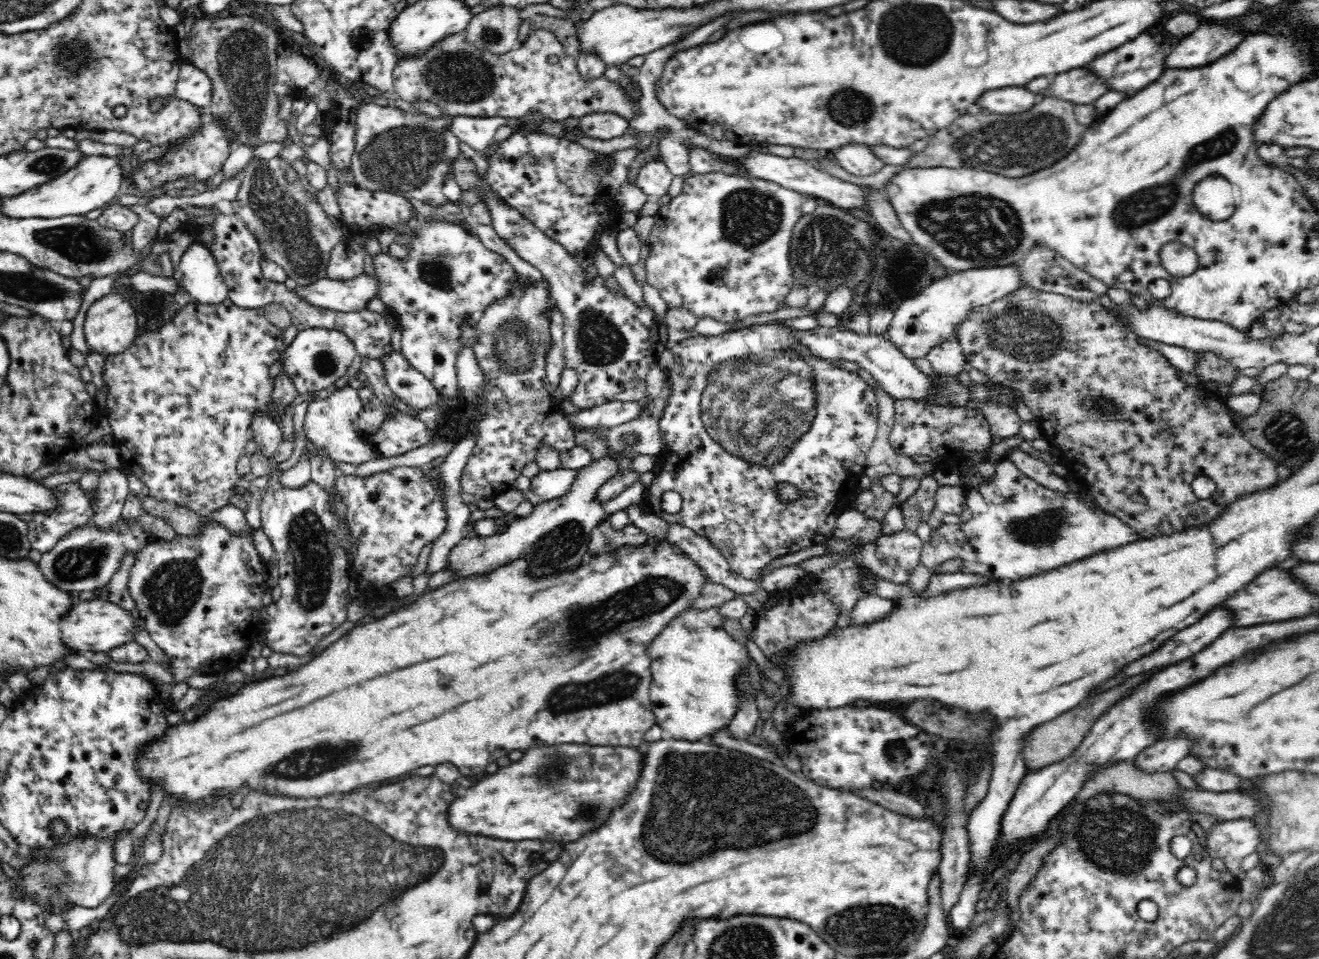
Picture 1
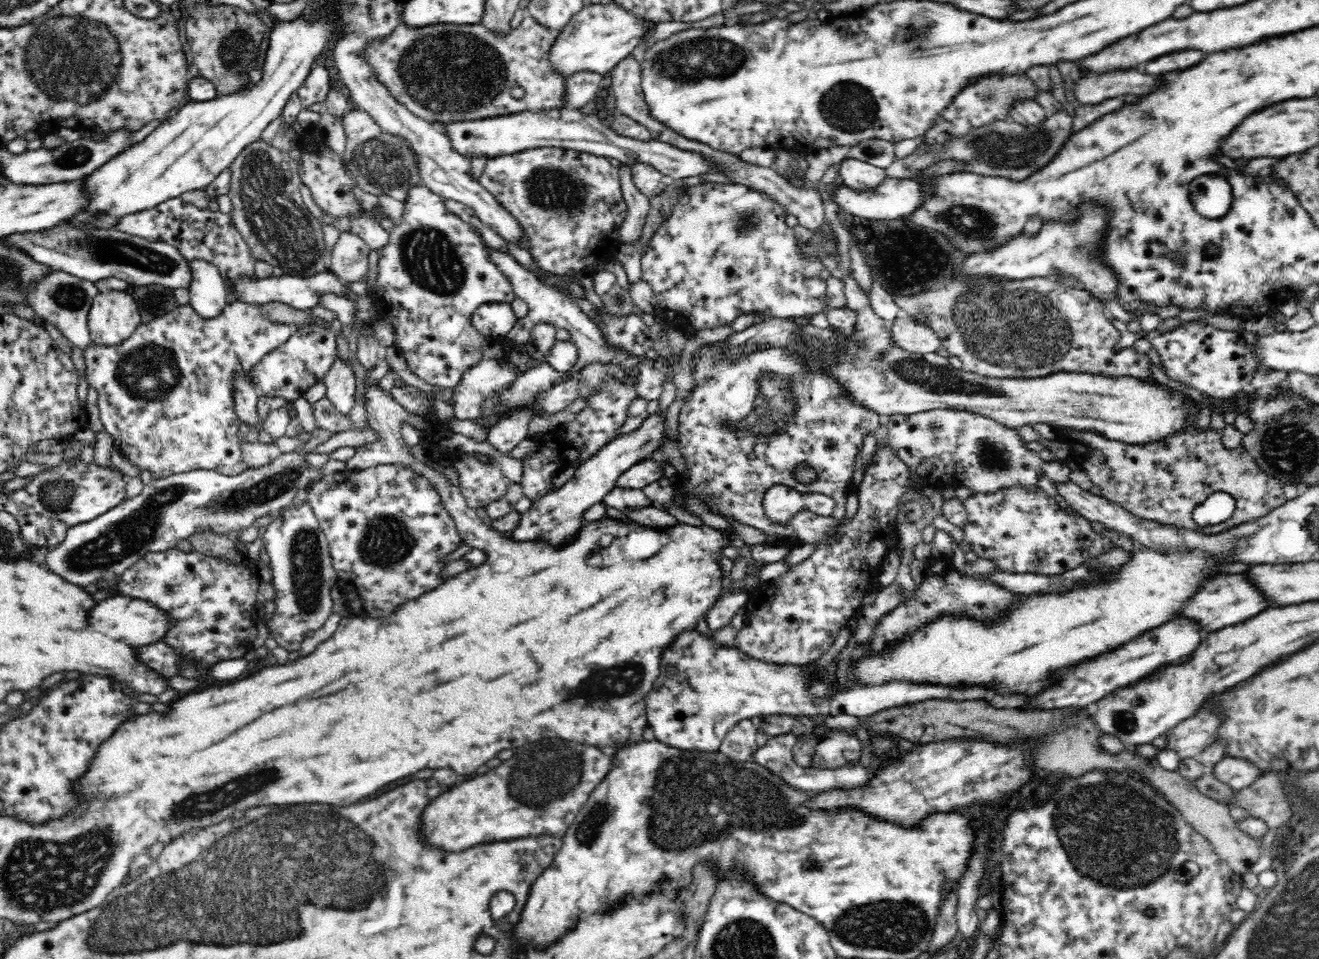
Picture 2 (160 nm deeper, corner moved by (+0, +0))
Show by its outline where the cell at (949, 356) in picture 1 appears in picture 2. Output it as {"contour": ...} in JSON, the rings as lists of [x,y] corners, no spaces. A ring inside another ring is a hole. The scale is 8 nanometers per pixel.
{"contour":[[[905,314],[894,318],[890,330],[895,344],[908,352],[935,353],[938,348],[942,347],[941,341],[931,328],[920,325],[912,317]]]}

